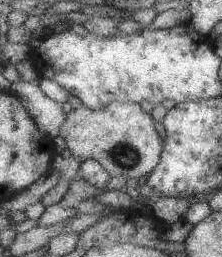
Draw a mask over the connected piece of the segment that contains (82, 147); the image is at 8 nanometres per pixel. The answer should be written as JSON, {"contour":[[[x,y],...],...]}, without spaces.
{"contour":[[[114,101],[102,109],[84,105],[72,109],[60,127],[60,136],[66,139],[69,151],[80,163],[97,159],[113,177],[126,176],[139,181],[144,181],[159,165],[165,143],[156,129],[154,117],[144,111],[142,104],[130,101]]]}

